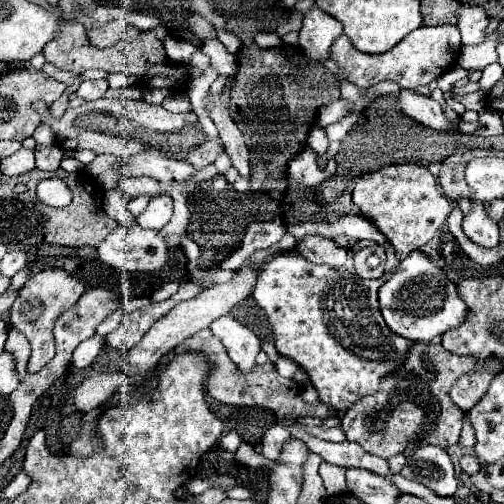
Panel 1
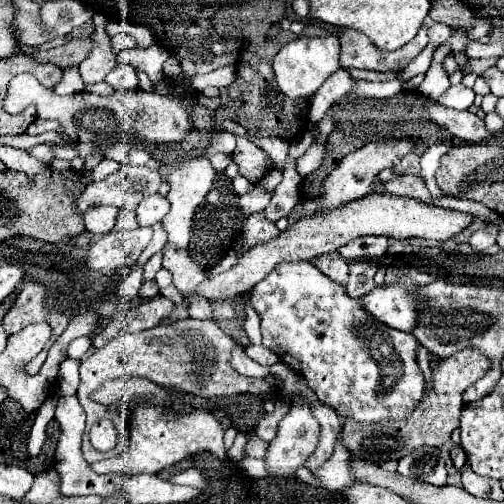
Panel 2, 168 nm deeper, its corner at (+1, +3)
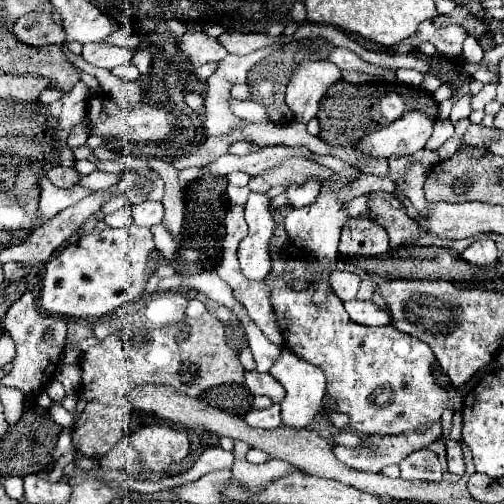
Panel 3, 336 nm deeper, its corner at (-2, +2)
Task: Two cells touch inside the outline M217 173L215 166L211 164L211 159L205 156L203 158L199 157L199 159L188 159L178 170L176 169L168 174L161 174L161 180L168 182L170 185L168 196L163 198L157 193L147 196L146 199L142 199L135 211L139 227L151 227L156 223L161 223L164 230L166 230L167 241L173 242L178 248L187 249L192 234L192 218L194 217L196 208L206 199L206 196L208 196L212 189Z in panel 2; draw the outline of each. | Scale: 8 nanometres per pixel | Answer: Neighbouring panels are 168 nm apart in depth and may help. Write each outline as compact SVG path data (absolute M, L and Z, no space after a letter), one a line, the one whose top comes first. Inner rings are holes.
M205 156L199 159L188 159L178 170L161 174L161 180L170 185L168 196L165 197L170 202L170 211L161 224L166 230L167 241L173 242L178 248L187 249L192 234L192 218L196 208L206 199L212 189L217 173L215 166L211 164L211 159Z
M157 193L142 199L135 214L139 227L151 227L163 222L169 211L170 202Z

